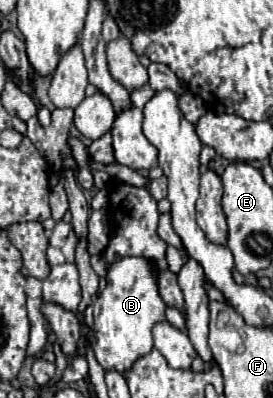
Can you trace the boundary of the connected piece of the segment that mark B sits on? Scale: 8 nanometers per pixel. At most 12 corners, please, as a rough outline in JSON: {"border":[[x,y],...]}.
{"border":[[149,259],[109,265],[93,351],[125,373],[165,321]]}

